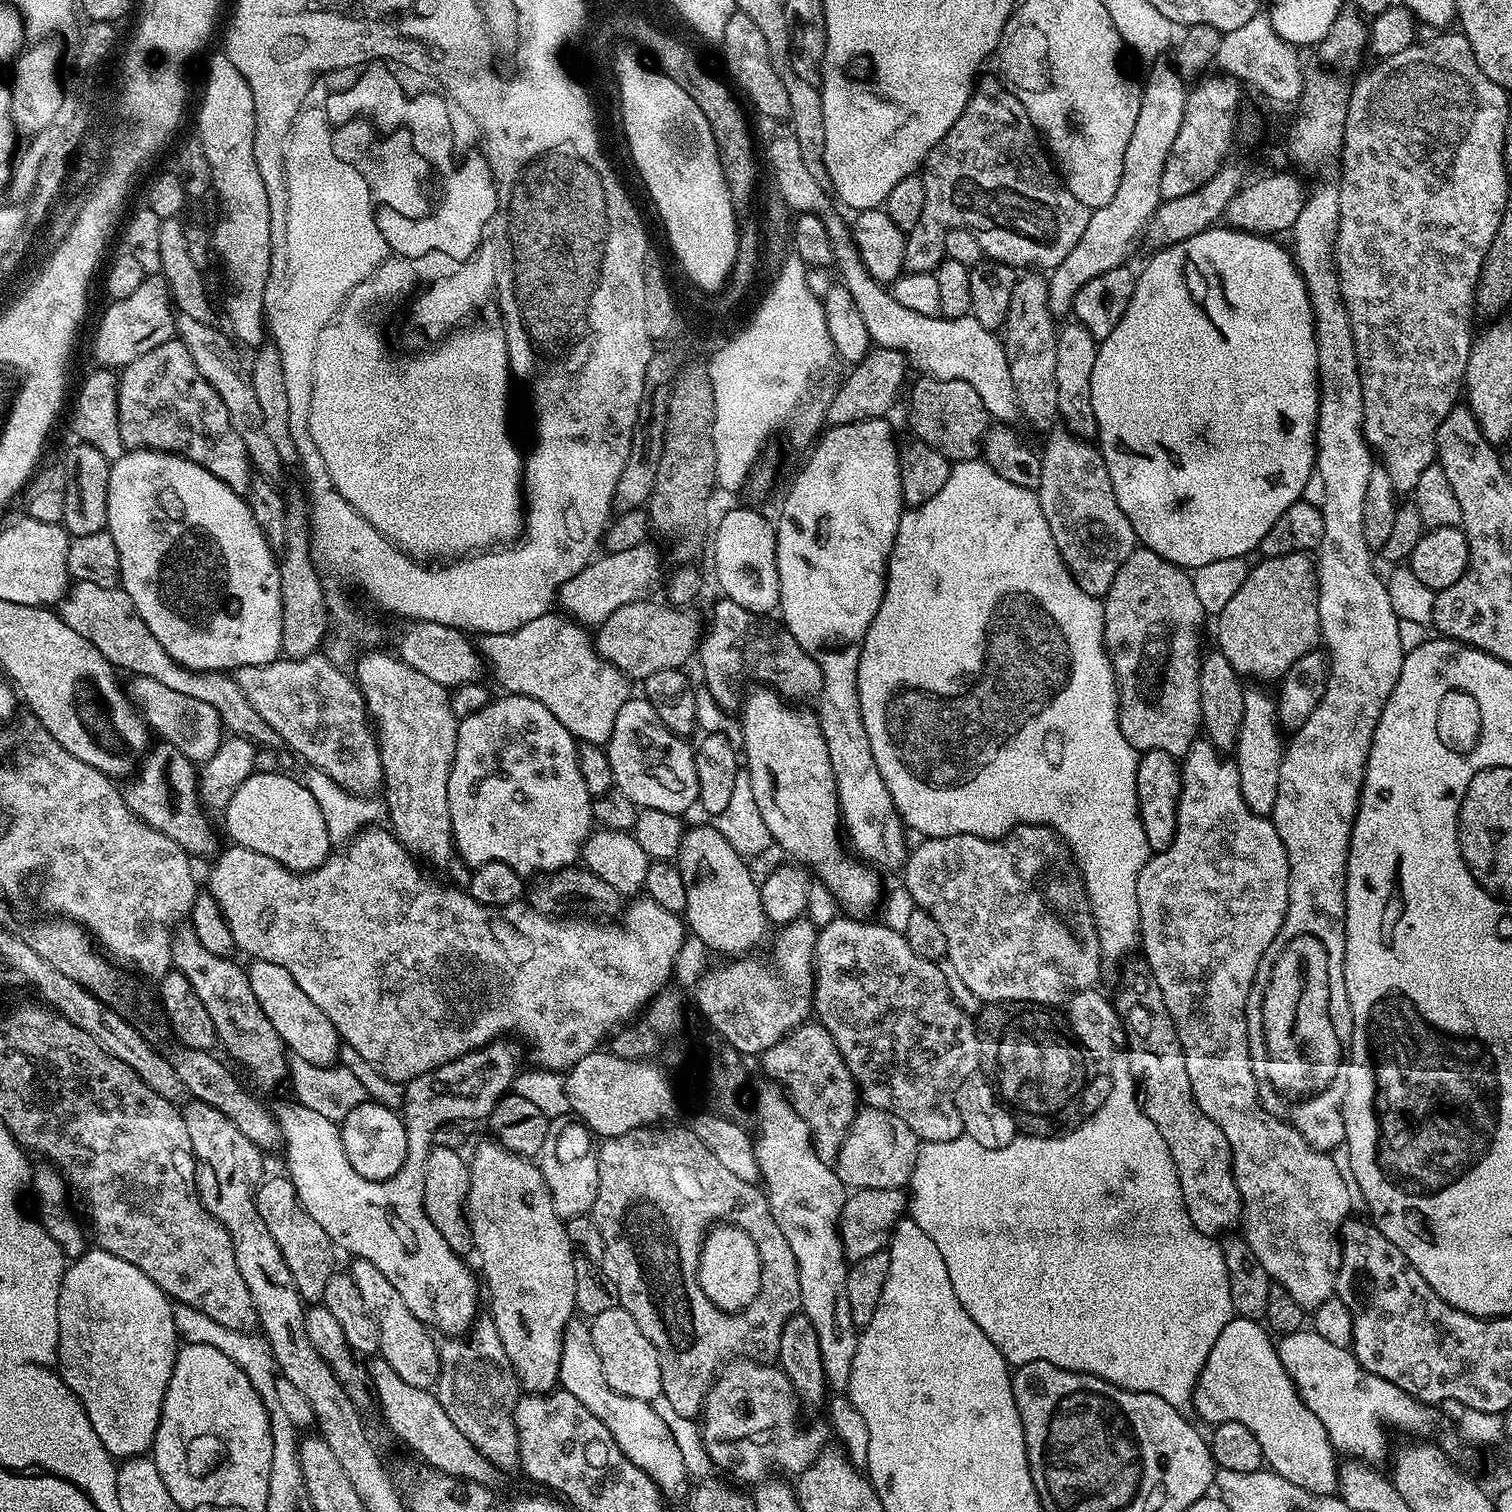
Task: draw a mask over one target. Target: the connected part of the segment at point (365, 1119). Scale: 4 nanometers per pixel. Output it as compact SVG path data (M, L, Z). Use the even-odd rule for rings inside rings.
M375 1102L360 1104L342 1121L344 1149L346 1158L350 1158L350 1166L354 1166L362 1178L371 1180L388 1180L398 1174L410 1148L407 1131L409 1129L403 1119L393 1109Z

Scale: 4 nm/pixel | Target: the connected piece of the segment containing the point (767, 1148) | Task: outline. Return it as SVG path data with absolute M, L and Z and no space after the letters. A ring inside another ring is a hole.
M764 1082L756 1092L756 1134L754 1147L760 1180L766 1193L774 1222L790 1242L790 1250L794 1250L794 1262L798 1262L798 1286L800 1287L800 1306L802 1315L814 1322L814 1331L818 1333L818 1350L822 1350L822 1370L824 1383L840 1394L847 1393L850 1382L850 1370L854 1366L854 1354L860 1341L858 1329L850 1318L850 1302L846 1299L846 1278L849 1261L844 1255L844 1247L840 1241L840 1215L846 1199L844 1183L838 1178L832 1164L822 1162L812 1145L812 1135L808 1123L794 1110L791 1100L775 1083Z

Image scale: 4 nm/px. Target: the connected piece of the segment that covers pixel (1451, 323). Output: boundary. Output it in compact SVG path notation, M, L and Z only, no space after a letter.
M1448 30L1436 35L1429 44L1413 42L1409 48L1385 55L1385 60L1378 61L1369 72L1357 78L1352 92L1347 93L1344 144L1338 155L1340 221L1336 235L1336 273L1346 310L1350 314L1350 326L1354 330L1354 350L1358 354L1364 403L1364 439L1368 441L1369 448L1378 457L1386 474L1390 474L1390 482L1400 494L1411 493L1418 482L1418 474L1422 474L1422 470L1426 470L1426 466L1436 460L1438 426L1442 426L1442 418L1446 418L1446 414L1450 414L1450 410L1461 399L1464 371L1474 339L1472 320L1476 283L1486 252L1498 234L1498 224L1502 222L1502 212L1510 195L1510 177L1504 165L1504 131L1510 107L1509 93L1498 86L1498 82L1490 82L1490 78L1482 74L1482 66L1478 66L1474 50L1470 50L1470 42L1463 32Z

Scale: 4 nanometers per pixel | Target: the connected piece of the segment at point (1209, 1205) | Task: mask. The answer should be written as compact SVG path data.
M1131 960L1120 972L1114 995L1116 1012L1126 1037L1126 1066L1137 1082L1144 1113L1158 1126L1158 1134L1166 1138L1170 1158L1174 1158L1178 1170L1184 1209L1190 1214L1190 1222L1194 1222L1202 1234L1220 1238L1231 1233L1235 1229L1232 1227L1235 1224L1237 1227L1242 1220L1240 1191L1232 1176L1232 1147L1226 1142L1226 1134L1202 1114L1194 1098L1174 1018L1170 1018L1170 1010L1166 1010L1166 998L1162 998L1162 990L1158 990L1158 982L1147 960Z

